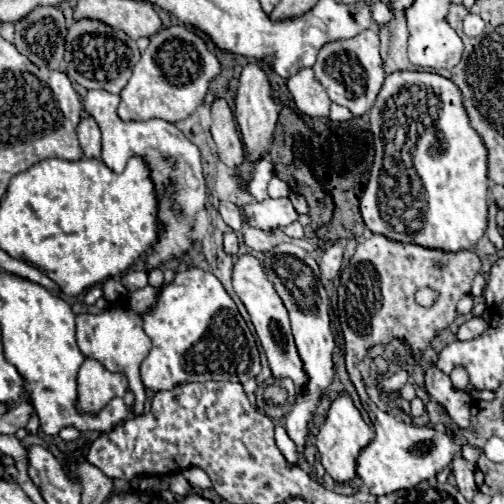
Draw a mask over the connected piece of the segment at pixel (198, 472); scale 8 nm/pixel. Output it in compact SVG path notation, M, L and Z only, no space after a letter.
M186 468L186 470L182 470L180 472L192 486L198 486L198 488L210 488L212 484L210 484L210 478L208 478L208 474L202 470L202 468Z

